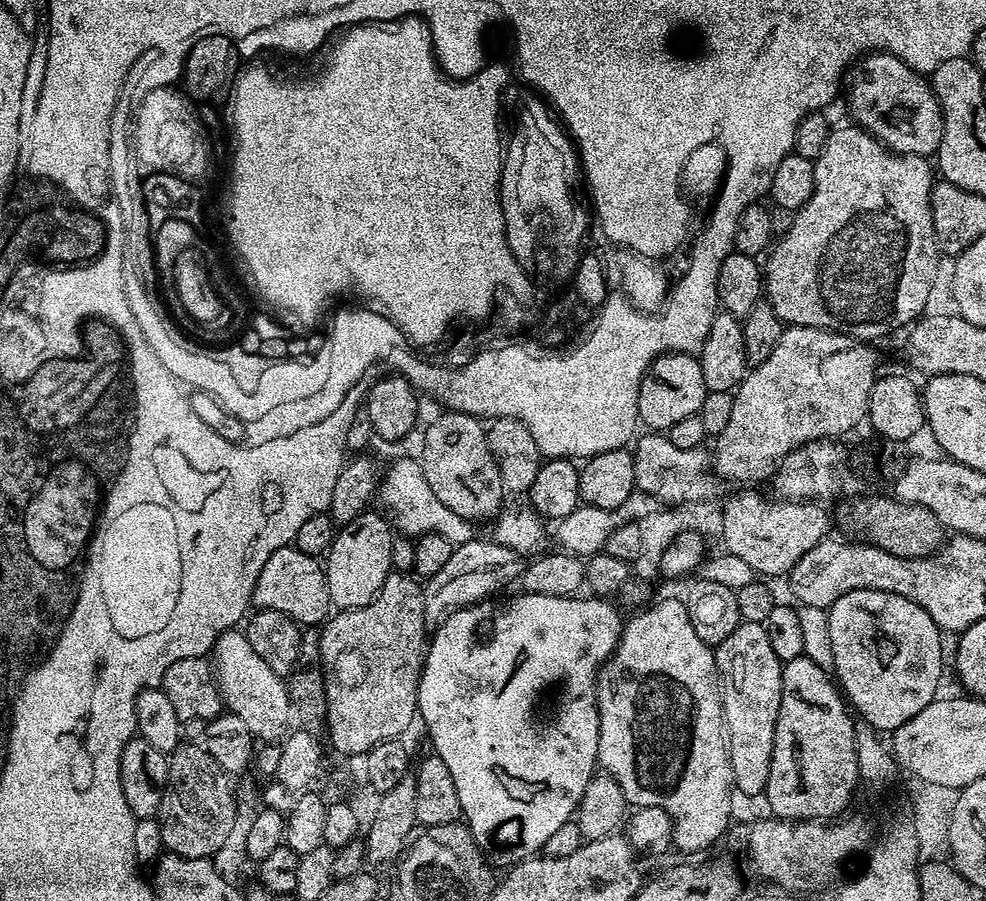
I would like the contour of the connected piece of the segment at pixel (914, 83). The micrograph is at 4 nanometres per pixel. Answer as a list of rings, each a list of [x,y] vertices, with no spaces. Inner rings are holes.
[[[870,52],[860,57],[846,73],[846,96],[848,108],[857,125],[874,139],[880,140],[891,152],[902,156],[931,157],[942,142],[942,110],[932,92],[932,85],[921,73],[915,72],[902,58],[889,52]]]

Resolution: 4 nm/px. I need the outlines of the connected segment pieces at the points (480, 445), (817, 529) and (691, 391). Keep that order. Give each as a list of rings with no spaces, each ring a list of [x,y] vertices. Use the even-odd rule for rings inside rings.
[[[451,410],[441,413],[425,430],[424,453],[418,456],[426,482],[430,482],[430,490],[434,490],[438,502],[462,519],[491,521],[505,507],[506,489],[498,462],[494,462],[494,454],[490,452],[487,427],[479,416]]]
[[[740,490],[724,504],[724,517],[720,520],[723,546],[730,555],[738,555],[756,572],[757,577],[780,576],[792,567],[818,542],[829,535],[828,516],[816,502],[798,500],[767,500],[760,490]]]
[[[668,352],[654,360],[644,375],[638,398],[639,423],[648,430],[670,429],[674,422],[697,415],[708,392],[699,359],[686,352]]]

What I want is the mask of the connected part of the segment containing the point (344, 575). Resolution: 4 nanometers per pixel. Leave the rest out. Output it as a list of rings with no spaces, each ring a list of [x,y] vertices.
[[[379,511],[363,512],[354,522],[337,531],[326,553],[324,577],[330,598],[337,609],[361,608],[372,601],[382,590],[388,575],[394,570],[390,550],[394,529]]]

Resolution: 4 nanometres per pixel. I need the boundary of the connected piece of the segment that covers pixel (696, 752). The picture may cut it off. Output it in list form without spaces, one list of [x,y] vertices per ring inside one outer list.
[[[683,599],[660,600],[653,608],[650,607],[637,611],[635,613],[637,616],[629,624],[627,621],[621,627],[620,641],[616,643],[615,652],[603,664],[596,677],[596,705],[600,719],[598,764],[607,775],[613,776],[622,786],[625,801],[629,805],[634,804],[633,806],[637,809],[658,807],[672,818],[672,843],[676,848],[680,847],[684,852],[700,852],[703,848],[710,847],[727,830],[728,815],[732,812],[732,796],[734,797],[732,771],[730,770],[730,758],[728,757],[728,745],[724,731],[724,701],[720,686],[720,674],[716,670],[716,653],[706,642],[702,642],[702,638],[698,638],[698,633],[694,631],[694,625],[690,623],[690,614],[686,610]]]

